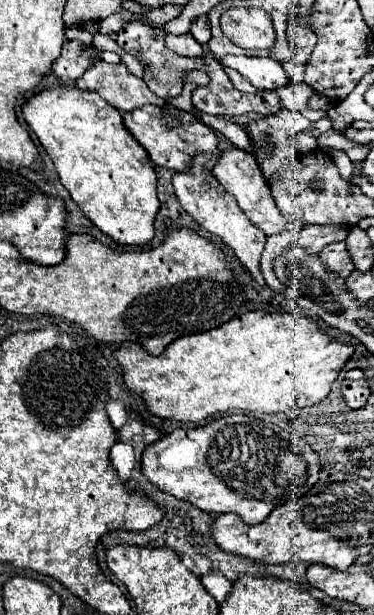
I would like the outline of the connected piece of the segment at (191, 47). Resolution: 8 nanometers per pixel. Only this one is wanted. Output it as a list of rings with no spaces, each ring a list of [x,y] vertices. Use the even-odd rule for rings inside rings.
[[[167,35],[165,37],[165,45],[175,51],[177,55],[185,55],[185,57],[201,57],[203,55],[203,47],[189,35]]]

